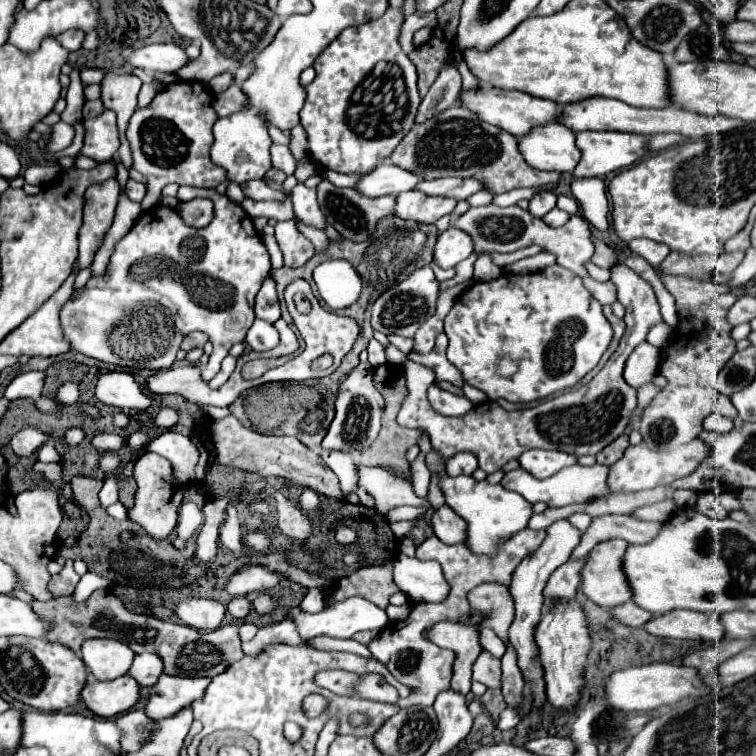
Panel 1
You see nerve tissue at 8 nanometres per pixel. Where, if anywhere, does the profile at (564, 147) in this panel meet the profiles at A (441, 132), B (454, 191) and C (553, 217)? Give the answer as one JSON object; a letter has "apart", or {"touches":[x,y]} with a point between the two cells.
{"A":{"touches":[531,165]},"B":"apart","C":"apart"}

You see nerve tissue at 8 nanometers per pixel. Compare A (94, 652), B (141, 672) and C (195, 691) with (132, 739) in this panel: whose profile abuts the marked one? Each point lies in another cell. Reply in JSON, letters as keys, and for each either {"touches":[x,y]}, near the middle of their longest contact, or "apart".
{"A":"apart","B":"apart","C":{"touches":[147,715]}}

